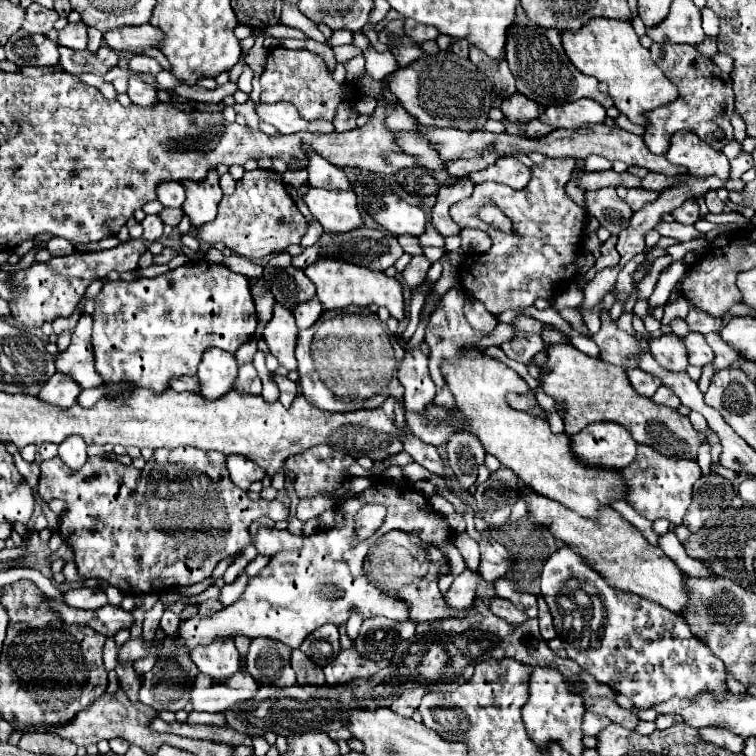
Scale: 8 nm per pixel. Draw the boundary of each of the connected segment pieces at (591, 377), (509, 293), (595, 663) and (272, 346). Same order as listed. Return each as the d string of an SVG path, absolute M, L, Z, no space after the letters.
M549 345L549 359L545 365L551 367L549 375L541 375L545 393L557 401L565 401L567 405L563 419L565 433L579 433L591 423L611 421L627 427L637 443L649 445L661 455L697 461L697 451L703 445L703 435L693 429L689 417L639 395L631 387L623 367L613 367L601 359L593 359L573 345Z
M569 157L545 159L541 165L531 167L531 179L525 189L514 190L503 184L484 182L481 185L475 185L475 191L469 199L459 201L451 207L451 217L459 227L477 227L477 229L489 231L489 227L483 225L483 221L477 217L477 211L483 203L495 203L505 215L509 215L509 219L513 221L513 227L519 235L519 237L491 237L493 247L487 253L483 253L481 257L473 257L467 263L469 269L461 269L461 273L459 273L463 291L469 291L475 299L479 299L487 307L489 313L499 315L507 309L523 311L523 309L531 307L537 297L551 299L555 295L559 283L573 275L571 267L575 267L575 261L577 261L577 253L579 253L581 239L583 239L583 221L585 221L585 211L579 205L575 205L573 199L569 199L565 193L565 185L571 179L573 169L575 169L575 159L569 159Z
M565 545L545 561L541 571L541 595L549 605L557 637L563 641L567 657L577 661L581 669L589 671L597 683L609 685L613 691L633 699L637 709L651 709L671 697L695 701L699 693L711 693L715 701L721 701L729 695L723 661L713 657L709 647L691 635L683 617L665 611L665 607L649 599L609 587L599 573L583 563L573 547Z
M277 303L273 319L267 323L263 331L263 339L267 341L269 351L277 357L277 361L289 371L297 367L297 361L295 361L297 335L299 335L299 329L295 325L293 313Z

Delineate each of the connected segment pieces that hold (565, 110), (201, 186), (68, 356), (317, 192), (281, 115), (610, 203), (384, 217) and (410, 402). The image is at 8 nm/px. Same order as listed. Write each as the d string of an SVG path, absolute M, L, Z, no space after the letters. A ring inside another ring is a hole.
M577 99L573 103L563 103L563 105L553 105L549 107L539 121L553 125L557 129L565 127L565 129L573 129L573 127L581 127L585 123L589 125L597 125L603 123L603 119L587 119L587 117L605 117L605 109L593 101L593 99Z
M209 171L207 179L201 183L195 181L185 181L185 191L187 199L183 203L183 211L191 221L191 227L197 229L203 223L209 223L217 215L217 205L223 197L221 187L219 187L219 177L215 171Z
M83 313L73 331L71 345L55 359L57 371L71 375L83 389L99 387L103 383L101 375L97 375L93 359L92 327L93 317Z
M309 189L305 203L311 215L323 225L323 231L339 233L353 231L363 225L361 213L357 209L355 191L329 191L329 189Z
M275 103L275 105L259 105L257 115L261 121L271 123L279 133L297 133L297 131L319 131L331 133L335 131L331 121L305 121L297 113L291 103Z
M597 189L597 191L587 191L587 213L597 217L601 227L611 231L613 235L619 235L625 227L629 227L631 221L631 207L617 197L615 189Z
M395 193L381 195L381 201L383 205L377 213L373 213L373 219L383 229L387 229L393 237L399 237L405 233L419 237L425 233L425 213L421 207L409 205Z
M421 343L417 349L421 355L407 351L403 361L399 363L399 381L405 387L405 409L413 413L425 413L427 405L433 403L435 383L431 381L427 369L429 347Z

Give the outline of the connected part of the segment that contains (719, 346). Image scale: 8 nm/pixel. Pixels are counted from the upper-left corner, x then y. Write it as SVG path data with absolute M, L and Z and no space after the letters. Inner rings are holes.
M709 333L705 335L707 343L711 345L711 349L715 351L715 363L713 363L713 373L717 369L725 369L729 365L733 365L735 361L739 361L739 353L733 351L727 343L723 343L723 339L717 333Z

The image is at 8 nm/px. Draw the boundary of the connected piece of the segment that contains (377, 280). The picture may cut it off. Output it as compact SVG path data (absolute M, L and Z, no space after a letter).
M319 259L317 263L305 269L305 275L317 285L317 297L325 309L345 309L349 305L357 305L357 307L379 305L379 307L387 307L397 321L405 319L403 289L395 277L387 277L385 273L377 273L367 267L357 267L335 259Z

